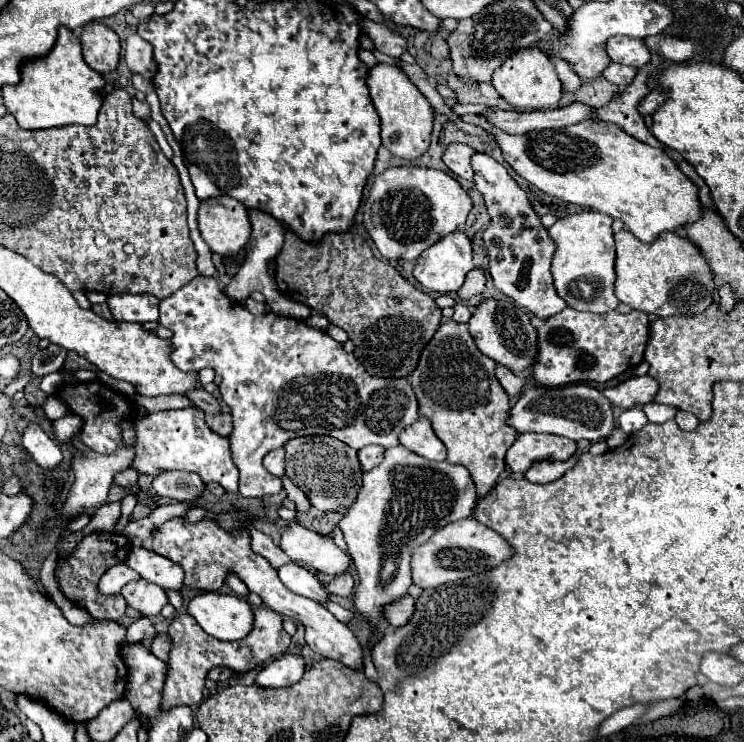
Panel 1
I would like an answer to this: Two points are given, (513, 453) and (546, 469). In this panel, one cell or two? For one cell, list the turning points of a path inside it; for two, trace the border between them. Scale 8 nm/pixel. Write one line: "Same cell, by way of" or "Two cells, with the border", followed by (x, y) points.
Two cells, with the border (524, 474), (535, 462), (546, 459), (563, 461), (568, 460), (569, 458), (571, 458), (571, 456), (578, 454)

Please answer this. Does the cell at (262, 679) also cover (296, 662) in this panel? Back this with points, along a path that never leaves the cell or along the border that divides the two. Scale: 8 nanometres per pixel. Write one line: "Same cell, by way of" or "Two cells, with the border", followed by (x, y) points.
Same cell, by way of (270, 675)

